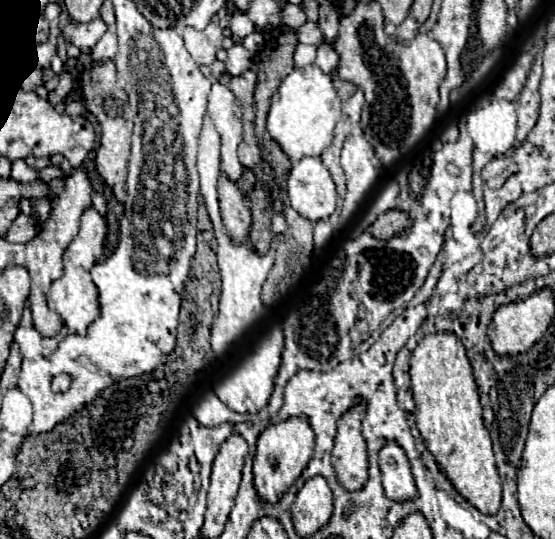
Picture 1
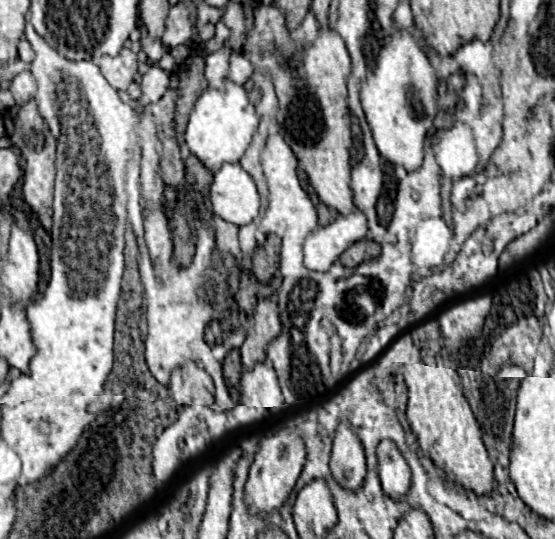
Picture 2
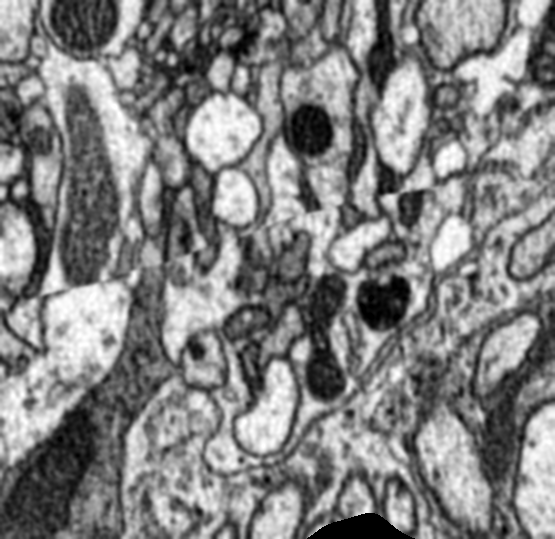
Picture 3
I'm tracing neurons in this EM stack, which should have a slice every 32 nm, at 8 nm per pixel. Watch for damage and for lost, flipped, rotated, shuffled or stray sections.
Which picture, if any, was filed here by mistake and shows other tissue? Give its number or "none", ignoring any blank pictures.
none

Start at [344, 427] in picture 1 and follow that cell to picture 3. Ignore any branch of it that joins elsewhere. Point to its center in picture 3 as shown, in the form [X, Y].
[358, 509]

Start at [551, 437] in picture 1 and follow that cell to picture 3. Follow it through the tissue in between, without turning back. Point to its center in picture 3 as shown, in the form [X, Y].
[548, 473]

